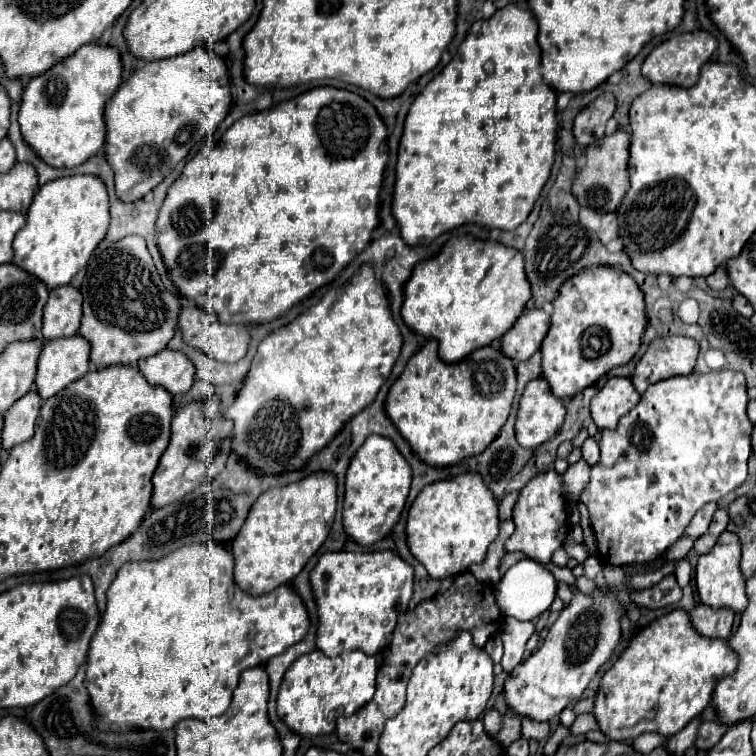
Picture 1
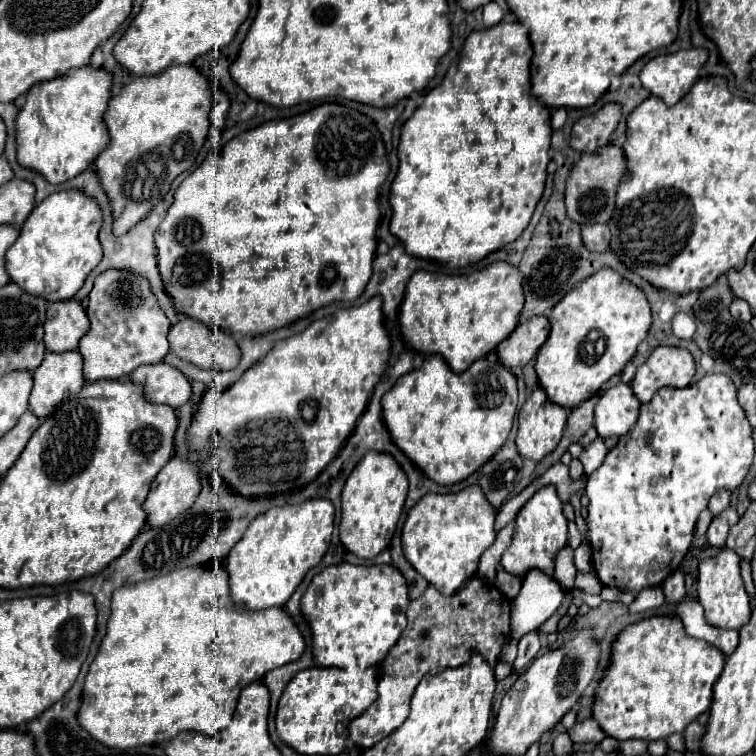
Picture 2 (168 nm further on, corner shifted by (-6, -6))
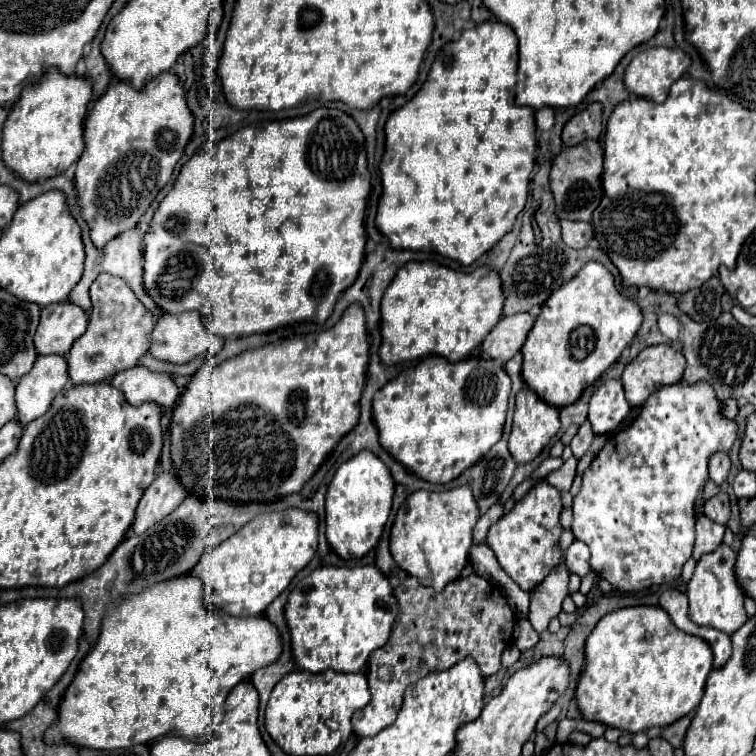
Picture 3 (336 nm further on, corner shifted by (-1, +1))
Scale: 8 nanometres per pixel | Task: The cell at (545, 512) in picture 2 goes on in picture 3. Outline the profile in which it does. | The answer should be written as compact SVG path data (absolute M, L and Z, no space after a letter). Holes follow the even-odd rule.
M537 483L509 513L505 513L491 529L485 539L487 547L493 549L503 571L523 589L533 591L555 567L561 563L559 535L561 535L561 497L549 483Z

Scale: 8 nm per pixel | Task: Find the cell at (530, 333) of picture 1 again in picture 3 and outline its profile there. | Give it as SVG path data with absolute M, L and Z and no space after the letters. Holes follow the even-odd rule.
M529 313L503 317L481 343L481 355L487 359L509 361L515 353L519 353L533 323L535 317Z

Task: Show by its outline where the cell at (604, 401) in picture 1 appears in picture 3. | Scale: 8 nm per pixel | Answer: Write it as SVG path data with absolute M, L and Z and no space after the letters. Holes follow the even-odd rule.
M607 379L601 387L595 389L589 401L589 421L593 425L595 435L609 433L617 429L617 425L627 417L629 403L623 393L621 381Z

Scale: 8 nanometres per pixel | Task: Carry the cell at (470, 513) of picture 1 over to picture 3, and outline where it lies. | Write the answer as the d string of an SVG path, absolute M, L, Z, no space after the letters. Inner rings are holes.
M469 487L449 491L415 491L407 505L399 507L391 527L389 551L395 563L419 583L443 591L443 587L459 577L469 561L471 533L479 519L479 509Z

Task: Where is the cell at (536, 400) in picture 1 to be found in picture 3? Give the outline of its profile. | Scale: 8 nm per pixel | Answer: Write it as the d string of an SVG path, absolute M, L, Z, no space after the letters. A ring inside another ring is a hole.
M521 389L517 393L513 431L509 437L509 451L515 463L533 461L551 437L559 431L559 411L543 403L535 391Z

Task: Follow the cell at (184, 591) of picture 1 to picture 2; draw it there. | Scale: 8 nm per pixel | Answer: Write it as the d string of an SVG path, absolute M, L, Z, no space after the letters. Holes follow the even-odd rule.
M186 566L152 580L128 584L112 596L108 632L90 664L78 718L92 738L112 748L166 742L184 730L214 736L224 730L234 716L240 690L262 680L268 670L300 658L304 646L304 636L284 608L248 610L236 606L224 568L208 570L204 566Z

